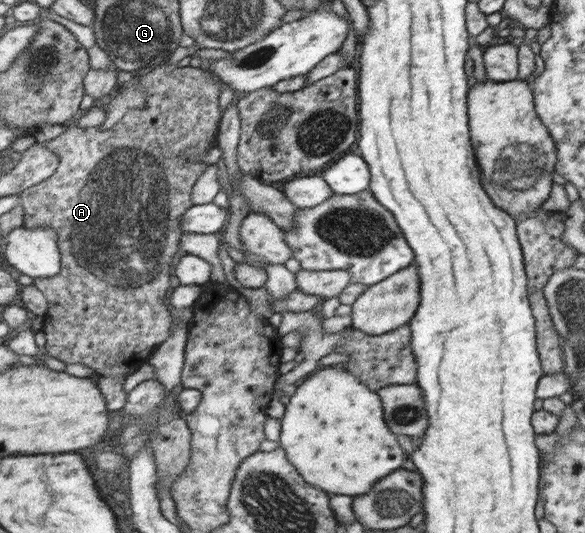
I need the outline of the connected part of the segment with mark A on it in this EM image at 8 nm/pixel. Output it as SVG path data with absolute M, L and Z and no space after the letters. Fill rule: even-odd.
M167 62L138 80L147 92L145 105L128 111L115 127L108 130L81 127L79 118L68 122L66 132L46 143L46 147L61 158L57 171L21 193L26 227L33 229L46 225L59 232L60 274L34 280L43 298L49 302L43 330L47 354L65 364L84 364L101 375L125 375L126 378L140 365L150 362L154 352L173 335L174 328L170 330L172 316L168 314L170 306L164 304L172 290L172 258L180 250L183 216L195 205L195 184L209 167L195 158L214 147L223 118L223 112L220 112L221 86L214 73L192 66L180 68L178 64ZM196 116L202 116L204 130L192 132ZM194 145L198 151L185 157L184 153ZM88 310L94 310L98 316L88 320Z

